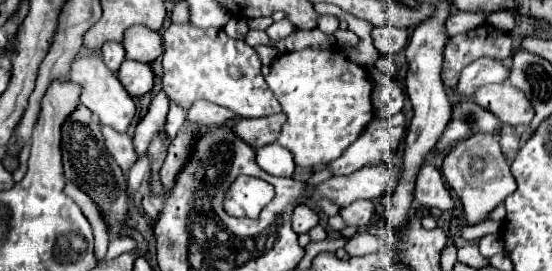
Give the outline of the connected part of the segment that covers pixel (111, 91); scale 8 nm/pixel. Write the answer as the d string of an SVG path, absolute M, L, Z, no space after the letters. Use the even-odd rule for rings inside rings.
M95 51L83 53L75 59L75 63L71 63L71 73L69 73L71 81L77 81L83 85L83 93L81 93L81 103L99 117L99 121L103 125L109 125L121 133L127 131L133 115L135 115L135 103L129 97L129 93L123 89L123 85L119 83L117 75L103 63L103 57Z

